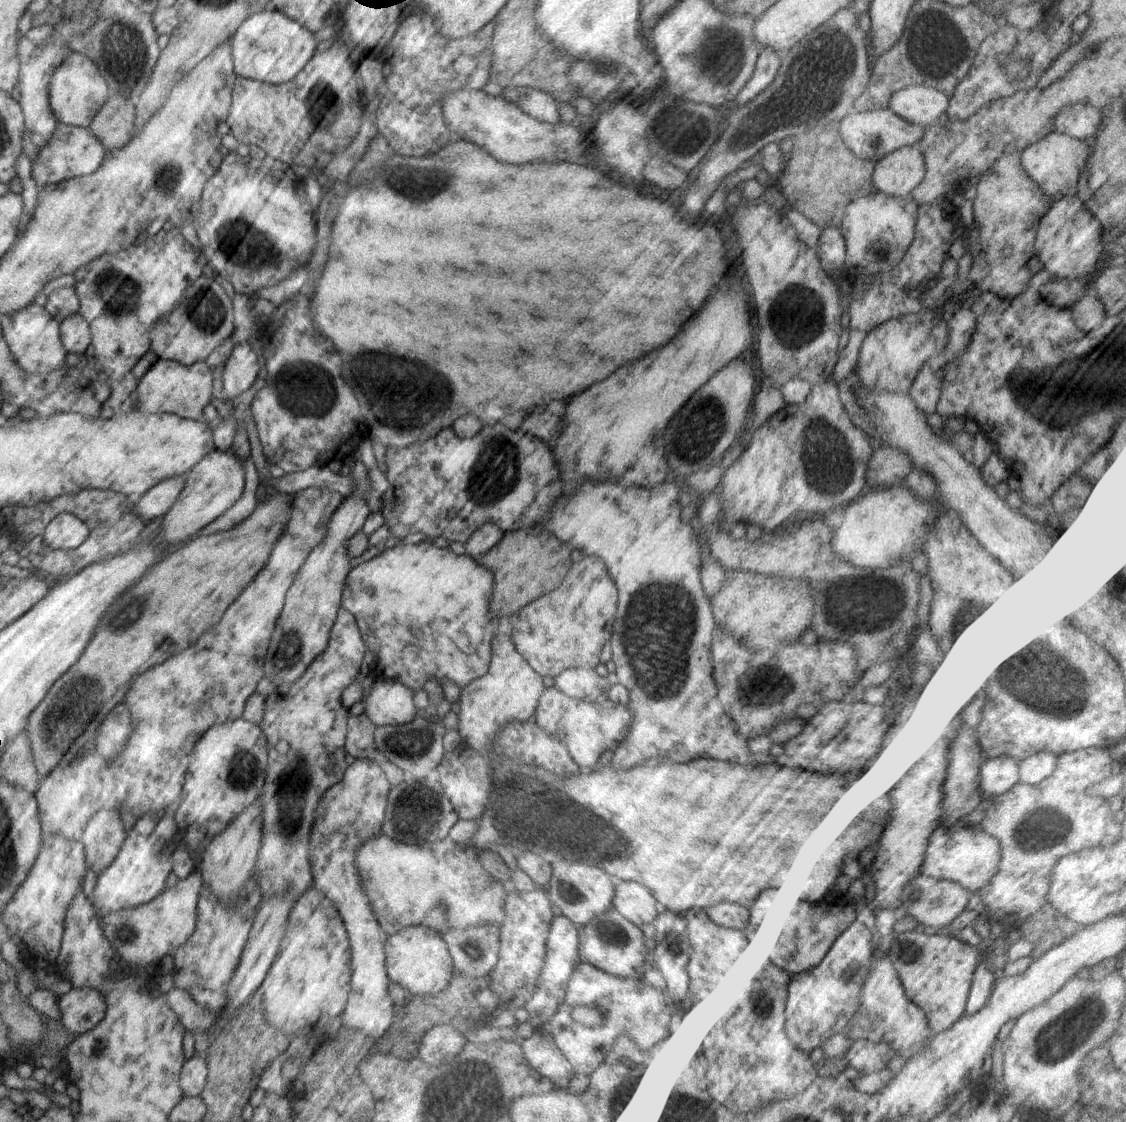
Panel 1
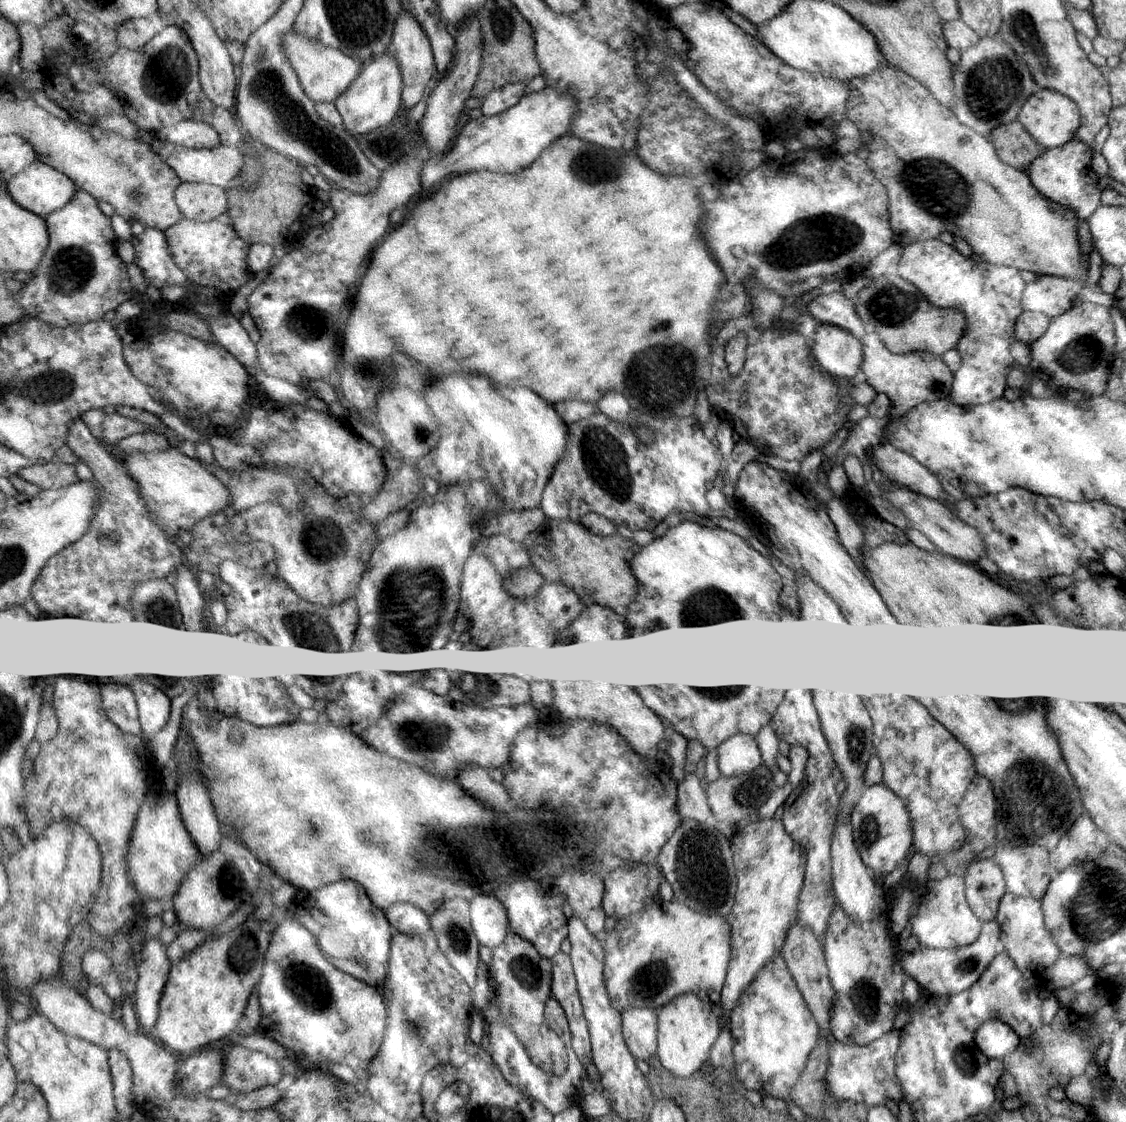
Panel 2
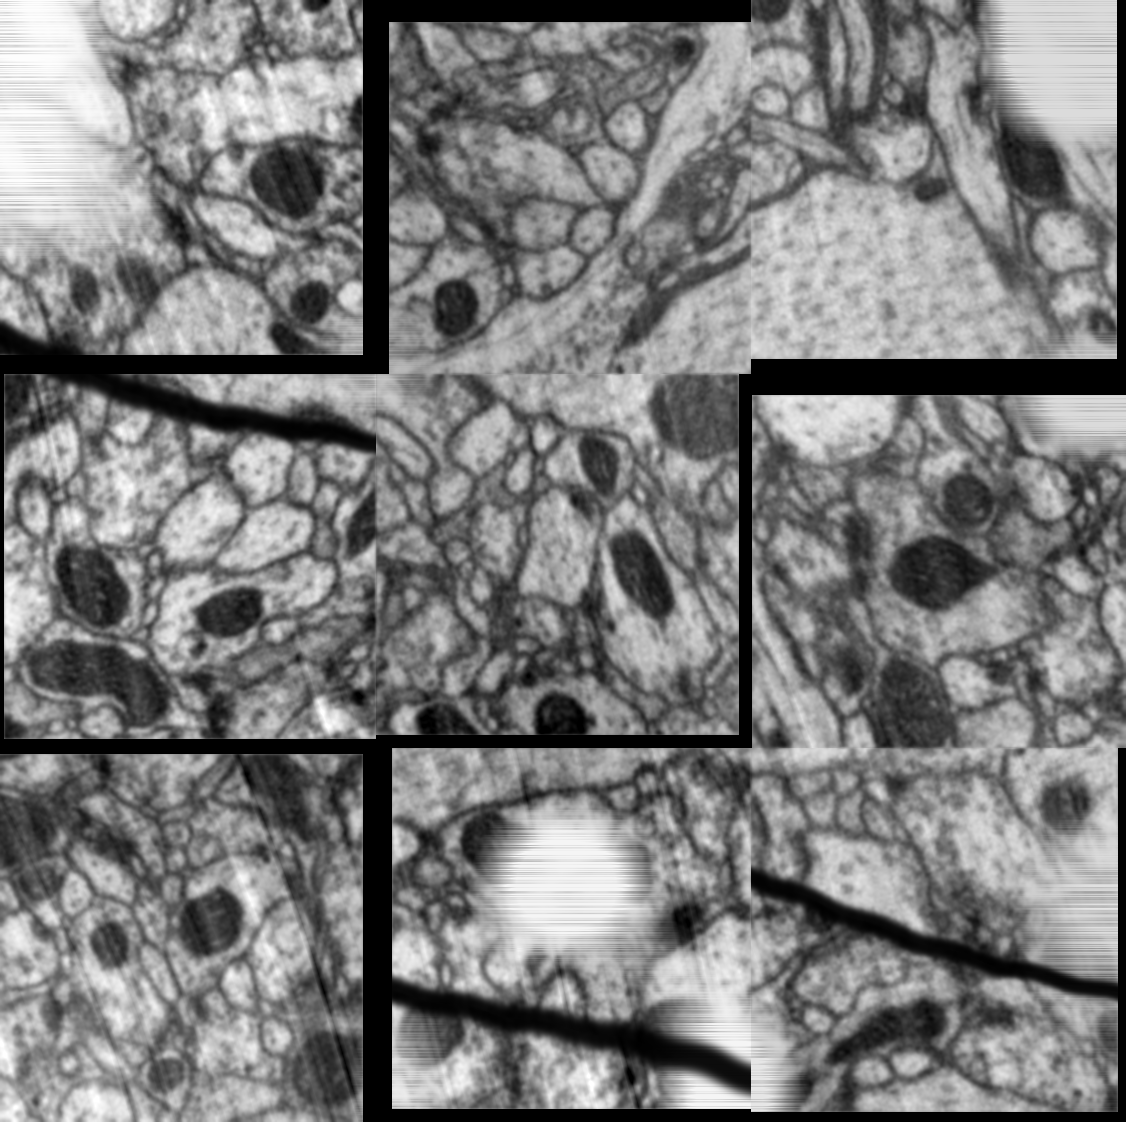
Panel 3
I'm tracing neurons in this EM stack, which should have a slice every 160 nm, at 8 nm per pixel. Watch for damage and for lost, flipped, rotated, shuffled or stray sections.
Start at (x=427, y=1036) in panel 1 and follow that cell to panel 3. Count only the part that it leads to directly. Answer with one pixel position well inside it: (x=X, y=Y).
(x=276, y=1036)

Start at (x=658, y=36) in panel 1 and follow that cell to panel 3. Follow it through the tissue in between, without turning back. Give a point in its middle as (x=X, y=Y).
(x=773, y=102)

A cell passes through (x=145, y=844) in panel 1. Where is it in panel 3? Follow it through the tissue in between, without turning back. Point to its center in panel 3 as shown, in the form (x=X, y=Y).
(x=196, y=525)

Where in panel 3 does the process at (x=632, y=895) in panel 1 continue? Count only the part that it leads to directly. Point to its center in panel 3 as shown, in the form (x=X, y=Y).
(x=75, y=893)

